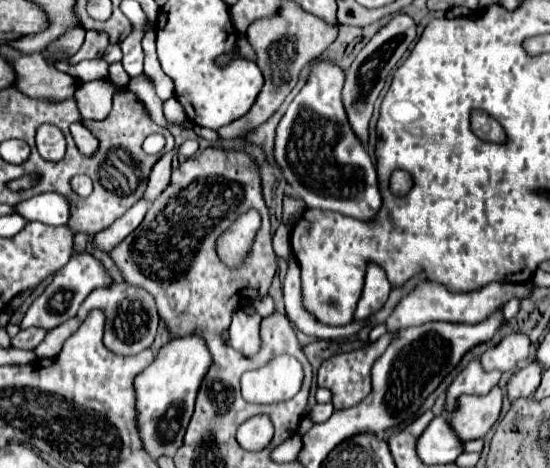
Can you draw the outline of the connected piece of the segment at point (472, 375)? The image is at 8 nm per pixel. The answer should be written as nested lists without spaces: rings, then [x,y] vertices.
[[[472,359],[448,387],[444,411],[452,411],[452,407],[456,407],[456,399],[462,393],[486,395],[494,385],[498,385],[498,381],[500,381],[500,371],[484,371],[480,359]]]

